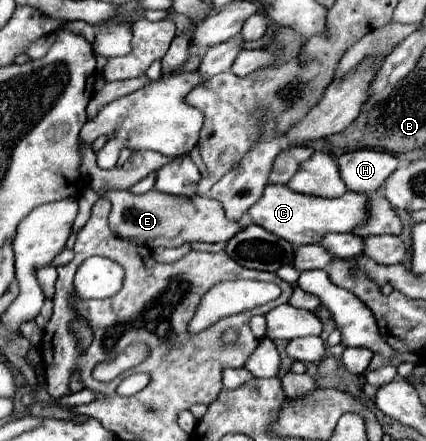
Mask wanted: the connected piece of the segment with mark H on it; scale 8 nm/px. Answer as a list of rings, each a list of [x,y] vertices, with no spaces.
[[[354,150],[338,158],[340,176],[348,190],[360,194],[376,192],[386,178],[396,170],[398,158],[390,152],[378,150]]]

